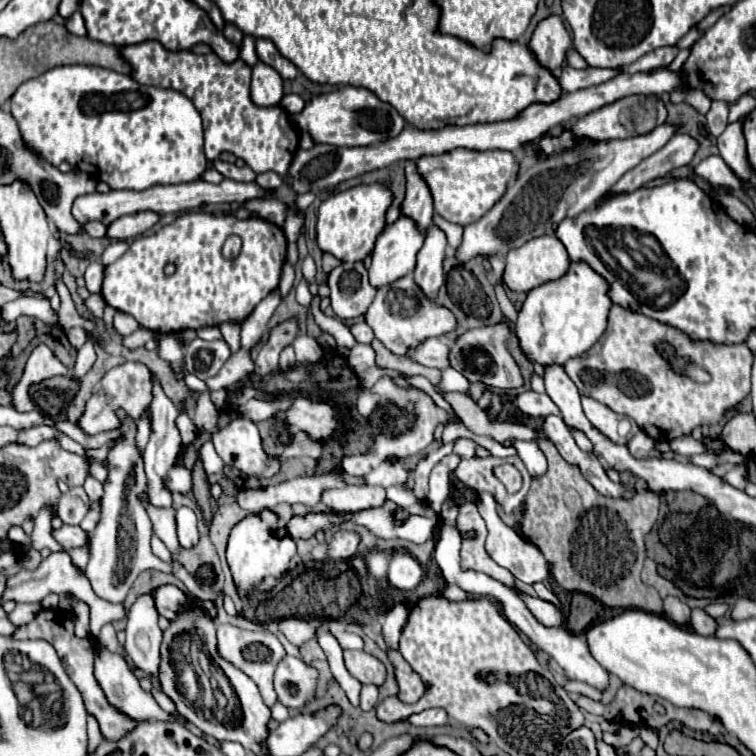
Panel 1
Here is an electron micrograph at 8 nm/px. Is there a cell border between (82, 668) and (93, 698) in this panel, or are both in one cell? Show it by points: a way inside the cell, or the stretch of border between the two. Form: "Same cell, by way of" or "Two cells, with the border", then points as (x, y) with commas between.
Same cell, by way of (86, 683)

